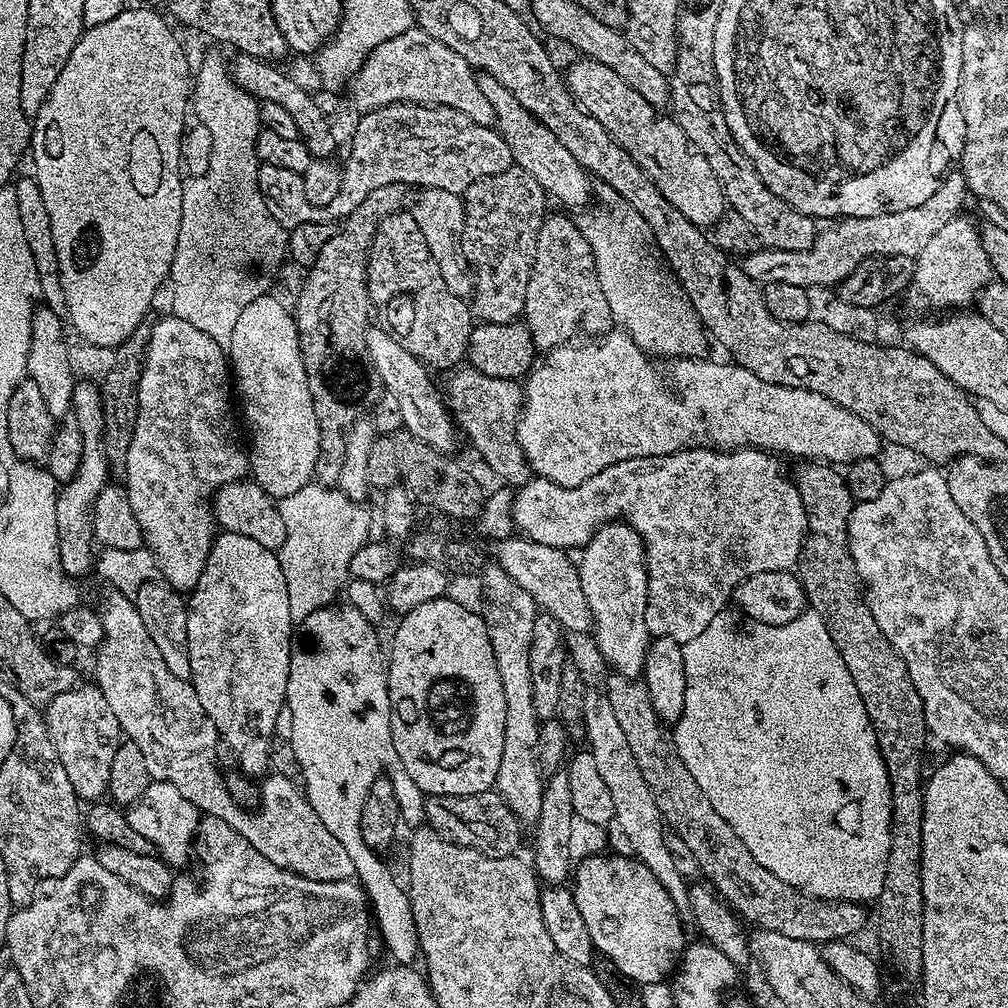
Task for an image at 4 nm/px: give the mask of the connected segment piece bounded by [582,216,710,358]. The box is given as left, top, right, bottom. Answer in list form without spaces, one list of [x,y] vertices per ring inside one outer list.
[[[592,216],[583,221],[582,229],[586,242],[590,242],[592,247],[598,283],[602,286],[602,294],[606,294],[606,302],[610,304],[615,327],[627,332],[641,352],[653,358],[703,357],[704,347],[710,344],[703,324],[692,305],[679,295],[676,297],[664,285],[663,274],[656,272],[655,266],[648,261],[635,234],[612,216]]]

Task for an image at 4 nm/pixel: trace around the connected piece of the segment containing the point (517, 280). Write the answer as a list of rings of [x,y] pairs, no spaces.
[[[515,166],[502,174],[494,174],[474,182],[462,193],[464,201],[464,229],[460,235],[459,249],[469,269],[474,273],[470,297],[472,315],[485,324],[514,324],[523,317],[526,306],[526,286],[530,286],[530,270],[536,253],[540,227],[546,215],[546,194],[526,170]]]

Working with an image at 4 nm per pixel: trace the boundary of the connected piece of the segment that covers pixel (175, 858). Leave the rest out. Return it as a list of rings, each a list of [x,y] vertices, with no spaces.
[[[153,780],[150,786],[146,786],[146,794],[127,809],[126,815],[130,826],[134,826],[138,834],[150,838],[156,847],[156,855],[173,869],[179,870],[188,859],[193,859],[194,841],[200,830],[202,814],[190,798],[178,791],[178,786],[165,780]]]

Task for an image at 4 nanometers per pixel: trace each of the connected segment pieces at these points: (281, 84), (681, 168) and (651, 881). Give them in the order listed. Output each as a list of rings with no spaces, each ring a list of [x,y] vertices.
[[[245,52],[233,55],[233,57],[230,60],[230,71],[237,86],[260,102],[268,100],[282,106],[294,120],[299,139],[303,140],[304,145],[311,150],[312,159],[332,160],[334,156],[332,151],[336,148],[336,136],[332,133],[332,124],[328,121],[327,114],[320,109],[319,102],[298,81],[291,80],[275,63],[259,60]]]
[[[577,59],[577,64],[566,68],[566,83],[572,97],[580,103],[616,139],[624,149],[646,170],[646,174],[662,190],[666,202],[674,210],[686,214],[699,228],[711,229],[714,222],[726,211],[724,191],[710,170],[710,162],[686,138],[686,134],[667,115],[659,116],[657,109],[634,86],[622,82],[610,66],[597,60]]]
[[[615,854],[585,856],[575,865],[570,891],[578,906],[578,914],[582,914],[582,922],[586,922],[586,930],[590,930],[593,949],[599,955],[601,952],[626,979],[643,986],[667,981],[675,973],[686,947],[686,925],[680,920],[670,894],[662,890],[662,882],[658,882],[644,864]]]

